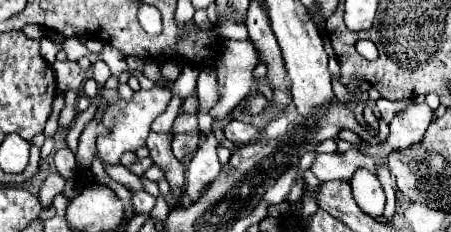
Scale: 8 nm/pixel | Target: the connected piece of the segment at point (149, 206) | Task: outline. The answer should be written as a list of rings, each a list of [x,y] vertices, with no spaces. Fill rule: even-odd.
[[[133,192],[131,196],[131,216],[135,214],[149,214],[155,206],[155,196],[149,192]]]

